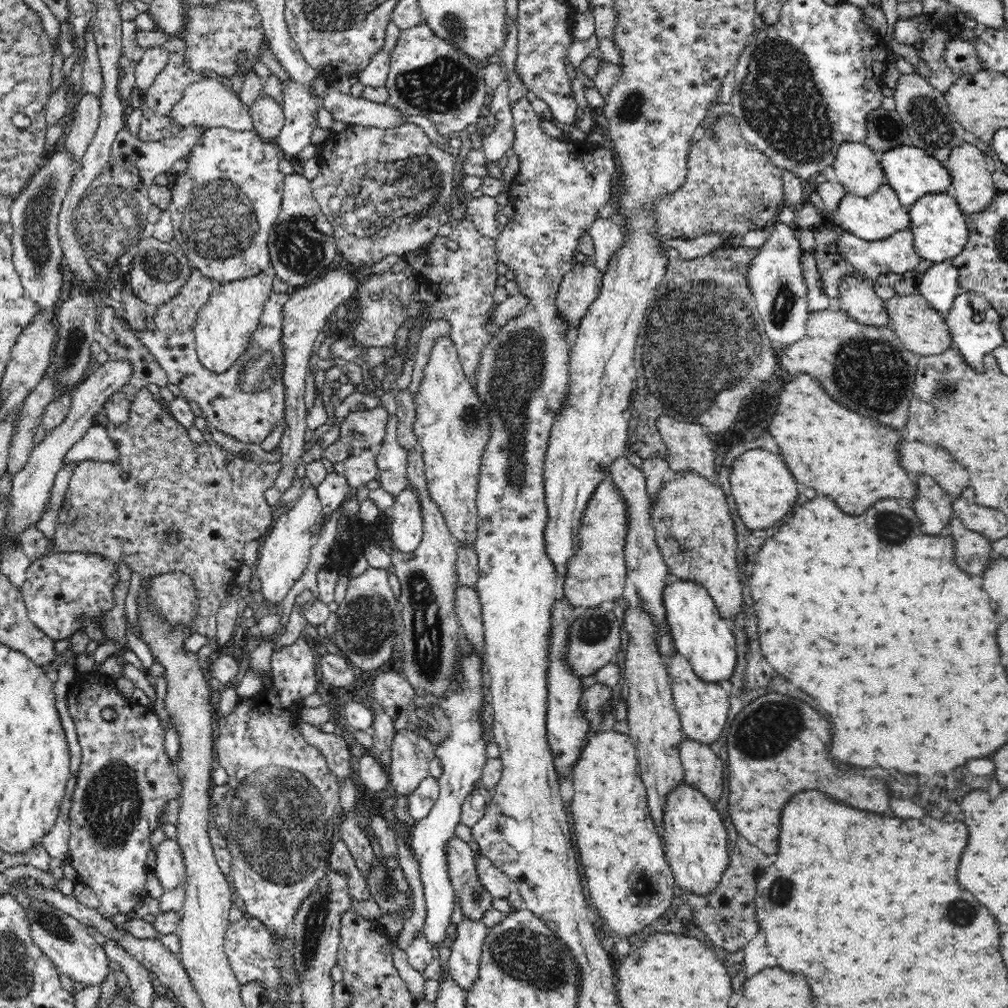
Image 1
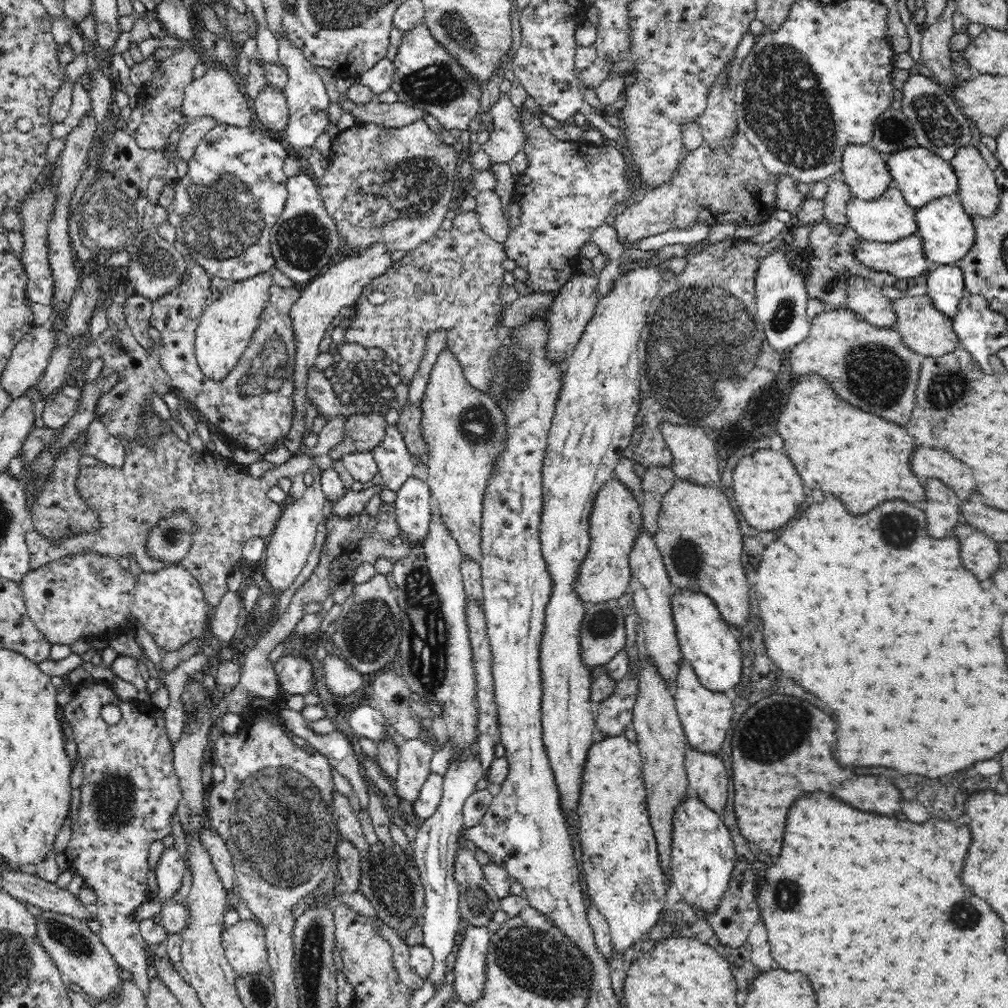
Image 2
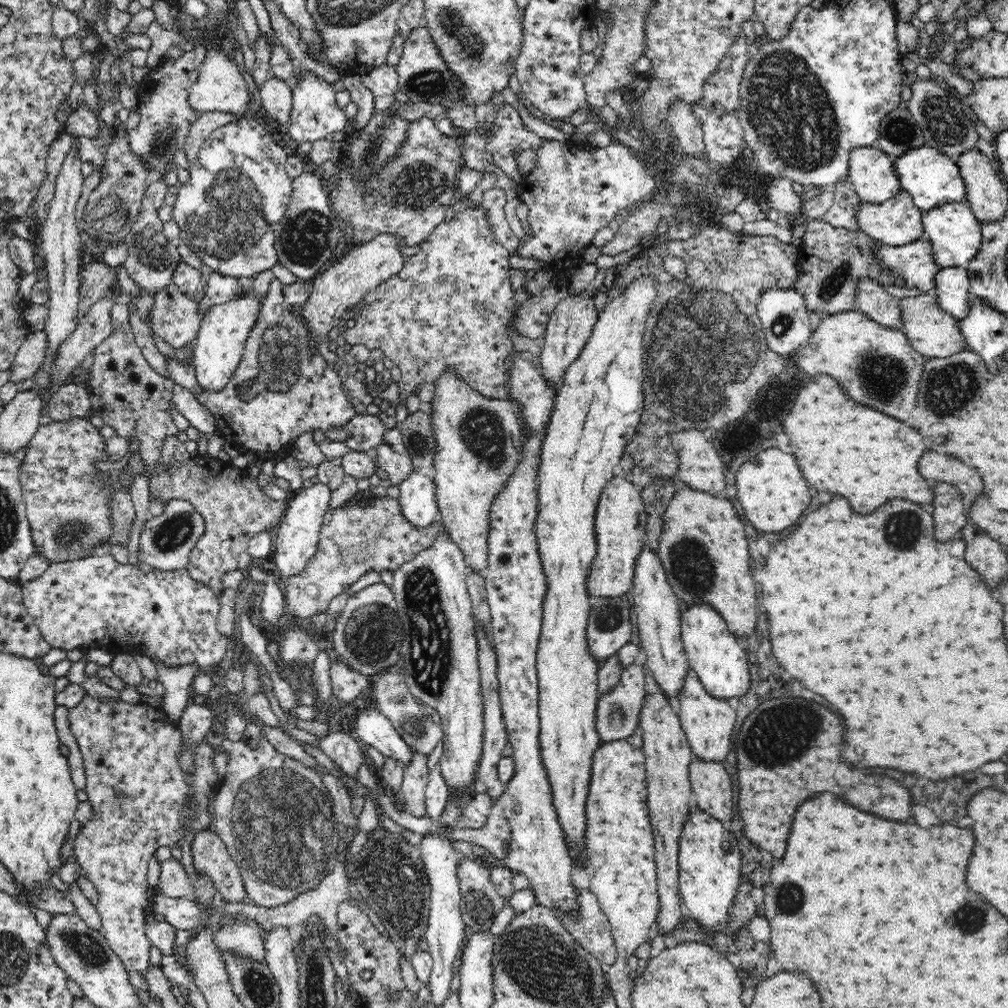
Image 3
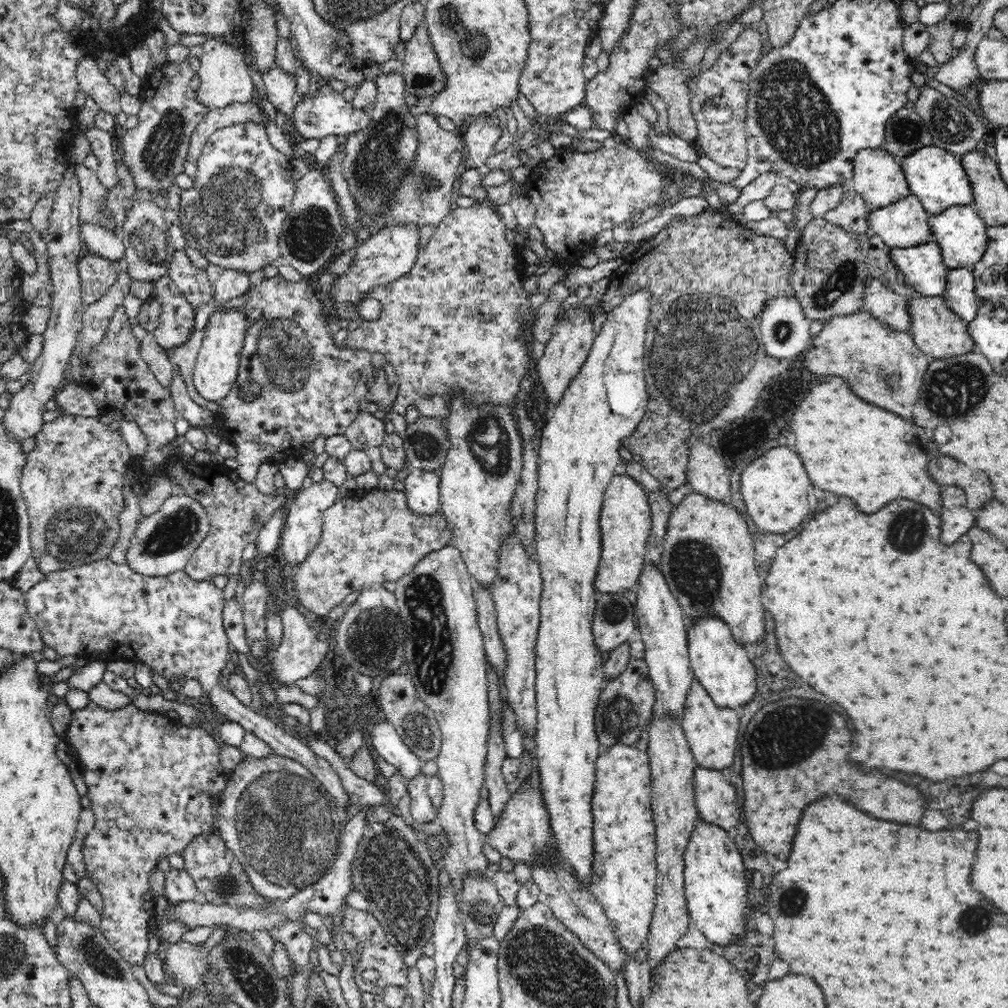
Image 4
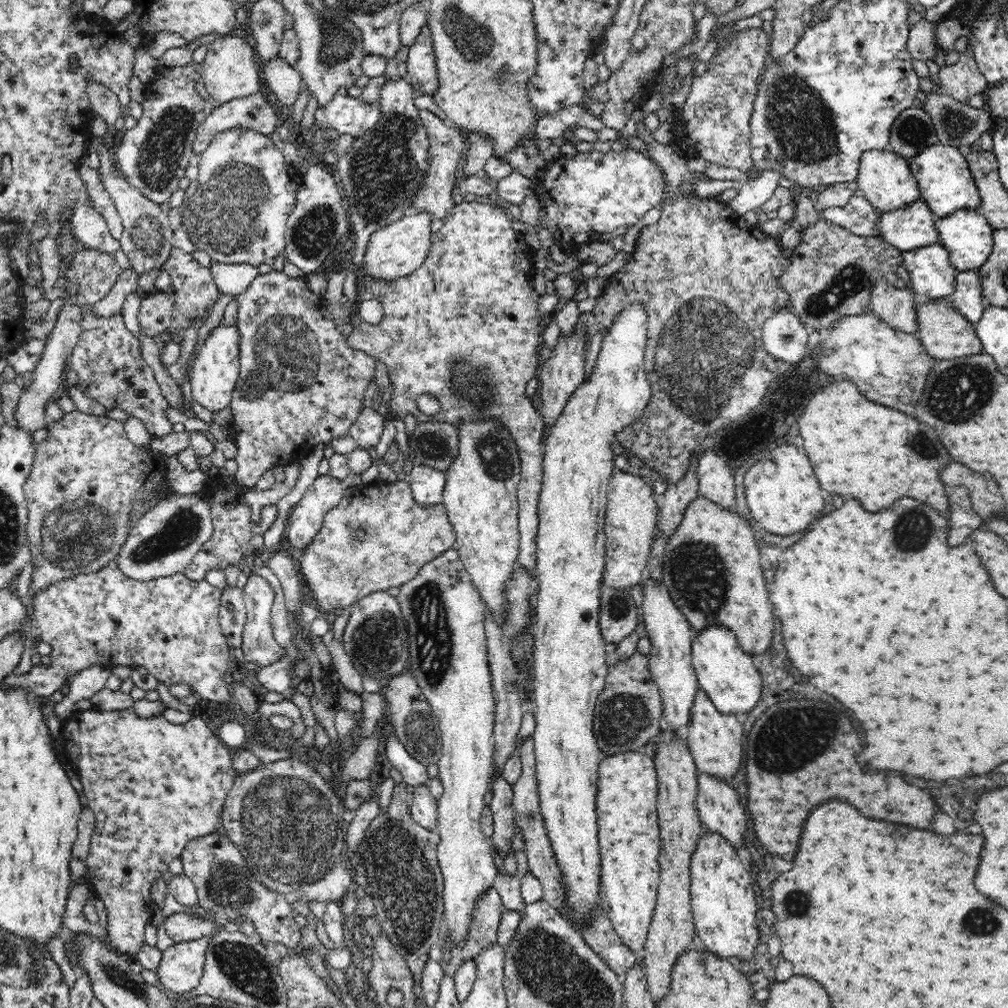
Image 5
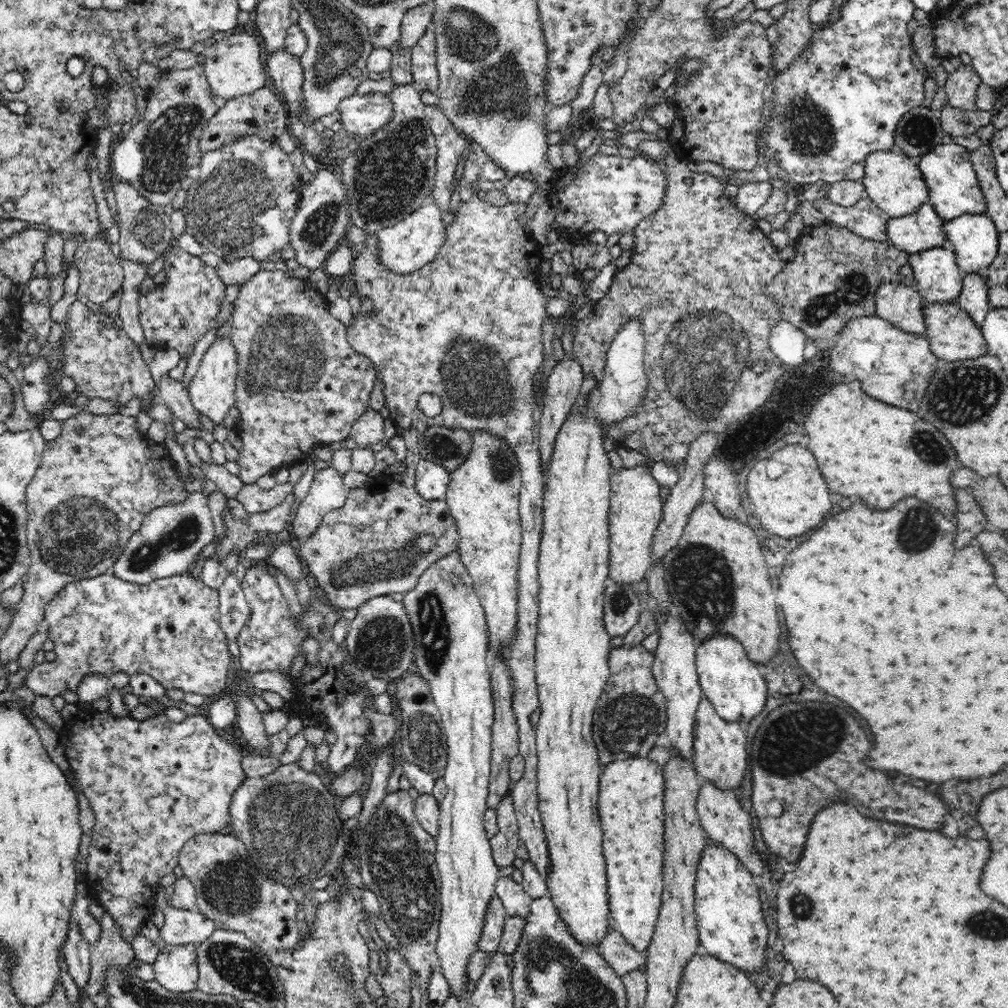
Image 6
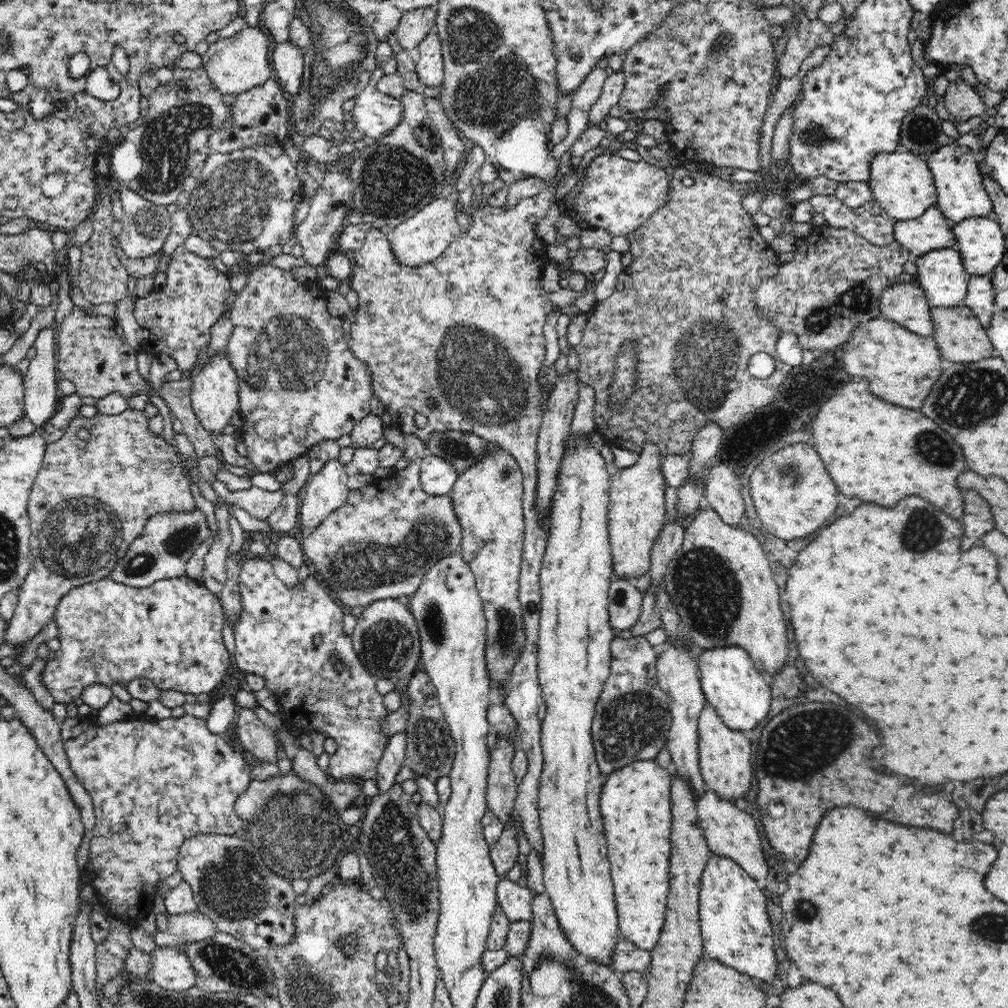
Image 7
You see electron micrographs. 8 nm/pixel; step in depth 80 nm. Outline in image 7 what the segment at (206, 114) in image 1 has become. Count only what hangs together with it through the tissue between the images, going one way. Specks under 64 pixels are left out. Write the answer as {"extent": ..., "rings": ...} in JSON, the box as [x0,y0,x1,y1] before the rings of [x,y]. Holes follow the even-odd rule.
{"extent":[203,26,274,95],"rings":[[[247,26],[234,36],[220,37],[216,42],[210,43],[203,54],[203,67],[218,92],[223,95],[239,95],[274,77],[271,62],[268,62],[272,47],[271,38],[266,32],[259,27]]]}

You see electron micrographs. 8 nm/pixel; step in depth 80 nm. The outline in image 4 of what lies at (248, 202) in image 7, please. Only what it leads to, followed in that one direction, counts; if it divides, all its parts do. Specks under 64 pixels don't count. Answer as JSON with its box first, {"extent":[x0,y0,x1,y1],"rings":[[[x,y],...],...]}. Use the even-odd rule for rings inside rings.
{"extent":[178,122,297,274],"rings":[[[244,122],[216,130],[205,142],[197,161],[200,166],[196,184],[192,190],[185,189],[182,192],[182,214],[178,219],[187,246],[199,250],[209,264],[244,270],[249,274],[277,263],[280,256],[280,230],[282,222],[292,210],[297,180],[292,178],[290,159],[270,143],[264,125]]]}

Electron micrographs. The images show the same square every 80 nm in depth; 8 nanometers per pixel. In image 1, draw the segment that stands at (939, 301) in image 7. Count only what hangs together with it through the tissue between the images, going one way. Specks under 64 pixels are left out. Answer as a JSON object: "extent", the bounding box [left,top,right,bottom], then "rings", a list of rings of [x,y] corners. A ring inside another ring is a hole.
{"extent":[836,228,920,283],"rings":[[[910,228],[898,230],[896,234],[889,235],[888,238],[877,240],[864,240],[848,231],[840,232],[836,238],[836,252],[840,253],[840,257],[844,257],[844,261],[848,261],[848,264],[852,265],[853,275],[872,279],[873,283],[881,274],[896,273],[896,275],[903,276],[906,272],[916,271],[920,264],[920,256],[913,248]]]}

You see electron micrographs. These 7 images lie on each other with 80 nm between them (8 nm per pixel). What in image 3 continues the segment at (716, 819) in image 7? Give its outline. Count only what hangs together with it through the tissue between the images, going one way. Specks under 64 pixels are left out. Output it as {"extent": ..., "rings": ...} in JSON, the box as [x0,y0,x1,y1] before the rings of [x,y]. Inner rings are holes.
{"extent":[689,758,735,825],"rings":[[[693,758],[689,767],[689,780],[699,809],[706,810],[714,819],[727,825],[735,809],[732,780],[724,766],[711,759]]]}

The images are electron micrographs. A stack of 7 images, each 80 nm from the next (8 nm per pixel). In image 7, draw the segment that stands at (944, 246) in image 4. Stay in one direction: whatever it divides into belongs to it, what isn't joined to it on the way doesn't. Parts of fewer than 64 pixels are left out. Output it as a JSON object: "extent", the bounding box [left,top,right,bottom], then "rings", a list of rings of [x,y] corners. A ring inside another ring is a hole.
{"extent":[952,216,1004,276],"rings":[[[974,216],[952,224],[953,240],[969,276],[991,275],[1004,256],[1004,236],[991,217]]]}

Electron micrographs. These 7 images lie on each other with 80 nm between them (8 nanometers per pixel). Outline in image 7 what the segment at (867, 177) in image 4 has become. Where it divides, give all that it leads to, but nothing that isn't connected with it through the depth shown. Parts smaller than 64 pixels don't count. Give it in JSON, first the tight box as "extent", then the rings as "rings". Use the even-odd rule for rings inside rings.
{"extent":[868,151,936,221],"rings":[[[912,151],[876,154],[870,162],[868,185],[874,200],[897,221],[920,218],[928,207],[936,205],[936,185],[933,184],[926,156]]]}

